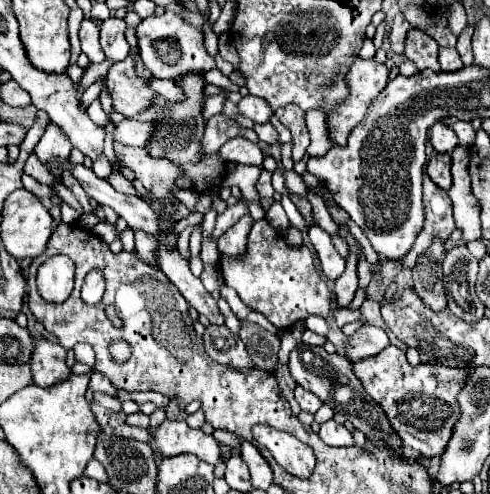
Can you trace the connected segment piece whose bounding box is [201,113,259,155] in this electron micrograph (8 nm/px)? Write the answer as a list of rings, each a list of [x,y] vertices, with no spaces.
[[[217,113],[215,117],[211,117],[207,121],[207,127],[205,127],[203,139],[201,139],[201,151],[205,155],[217,153],[219,147],[223,147],[223,143],[227,143],[231,137],[237,137],[237,135],[243,135],[253,143],[259,141],[259,137],[253,129],[241,129],[239,125],[235,125],[235,121],[231,121],[231,117]]]

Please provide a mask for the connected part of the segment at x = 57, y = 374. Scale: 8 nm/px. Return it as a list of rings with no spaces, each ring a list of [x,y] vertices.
[[[33,339],[33,353],[31,353],[31,373],[33,383],[39,387],[51,387],[55,381],[63,381],[71,375],[69,367],[65,365],[65,349],[51,339]]]

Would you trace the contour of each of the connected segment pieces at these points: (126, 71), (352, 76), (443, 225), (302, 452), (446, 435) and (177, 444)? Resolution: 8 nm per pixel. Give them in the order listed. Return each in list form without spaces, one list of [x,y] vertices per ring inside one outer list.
[[[131,47],[129,57],[121,63],[111,65],[105,75],[105,85],[113,97],[113,109],[125,117],[135,117],[153,105],[157,93],[149,87],[151,79],[137,75],[135,59],[139,55],[137,47]]]
[[[355,59],[349,73],[347,73],[347,83],[349,83],[349,97],[331,117],[329,121],[329,131],[331,131],[331,141],[337,145],[345,145],[351,129],[359,125],[359,121],[367,113],[367,105],[381,93],[381,89],[389,81],[389,69],[383,63],[377,63],[375,59]]]
[[[423,173],[423,201],[425,201],[425,227],[419,233],[407,257],[403,257],[401,261],[403,269],[413,269],[415,259],[431,247],[433,239],[447,241],[451,231],[455,229],[451,199],[447,191],[435,187],[435,183],[427,177],[427,173]]]
[[[255,425],[255,429],[251,429],[253,439],[267,447],[271,451],[271,455],[275,457],[275,461],[289,473],[297,475],[297,477],[309,477],[315,469],[315,455],[313,449],[305,443],[301,443],[297,437],[285,433],[285,431],[277,431],[269,425]]]
[[[389,345],[379,355],[355,361],[353,373],[363,383],[365,391],[373,397],[373,401],[377,401],[383,407],[383,411],[389,417],[391,427],[399,433],[399,437],[403,439],[405,445],[409,445],[411,449],[415,449],[423,457],[441,457],[445,453],[447,443],[453,435],[455,423],[459,421],[459,415],[461,415],[459,403],[457,403],[457,393],[461,393],[463,385],[469,381],[467,369],[451,369],[445,365],[431,365],[431,363],[421,363],[421,365],[413,367],[413,365],[409,365],[403,349]]]
[[[167,421],[155,431],[155,441],[163,457],[175,457],[193,453],[201,461],[217,465],[223,461],[221,445],[213,435],[205,435],[201,429],[191,429],[185,421]]]

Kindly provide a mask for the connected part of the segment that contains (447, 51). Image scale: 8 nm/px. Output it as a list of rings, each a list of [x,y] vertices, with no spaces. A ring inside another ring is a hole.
[[[439,47],[439,63],[441,63],[443,71],[455,71],[455,69],[463,67],[455,47]]]

